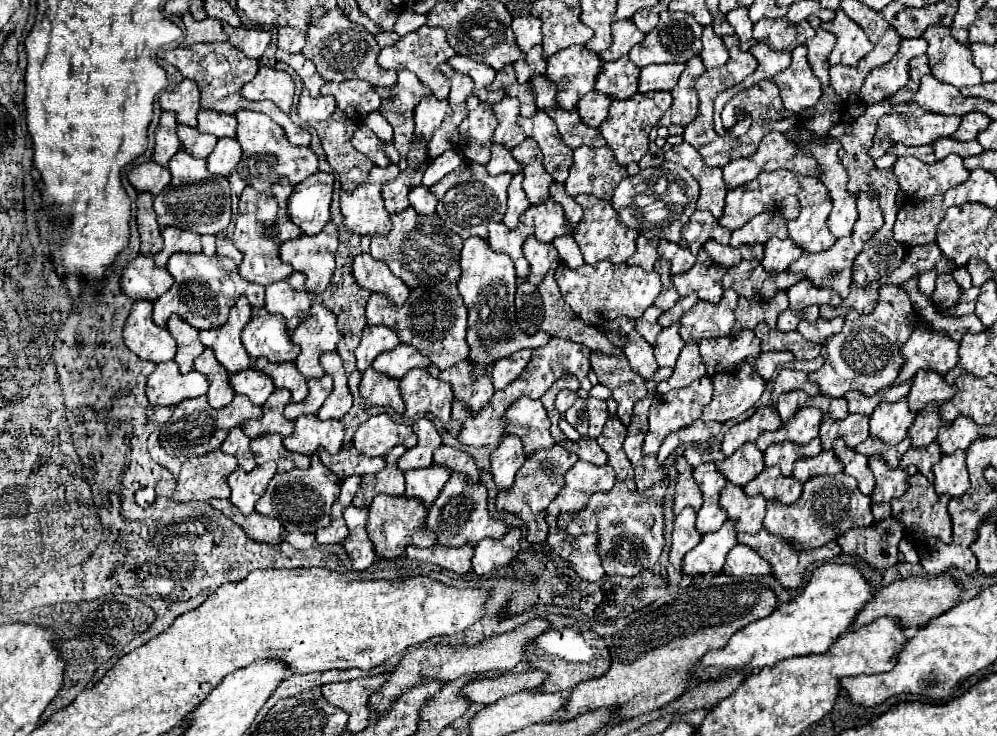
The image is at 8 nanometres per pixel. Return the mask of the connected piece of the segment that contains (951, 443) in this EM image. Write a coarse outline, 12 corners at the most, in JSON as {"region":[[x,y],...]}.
{"region":[[968,416],[938,434],[942,454],[966,450],[980,438],[980,426]]}

